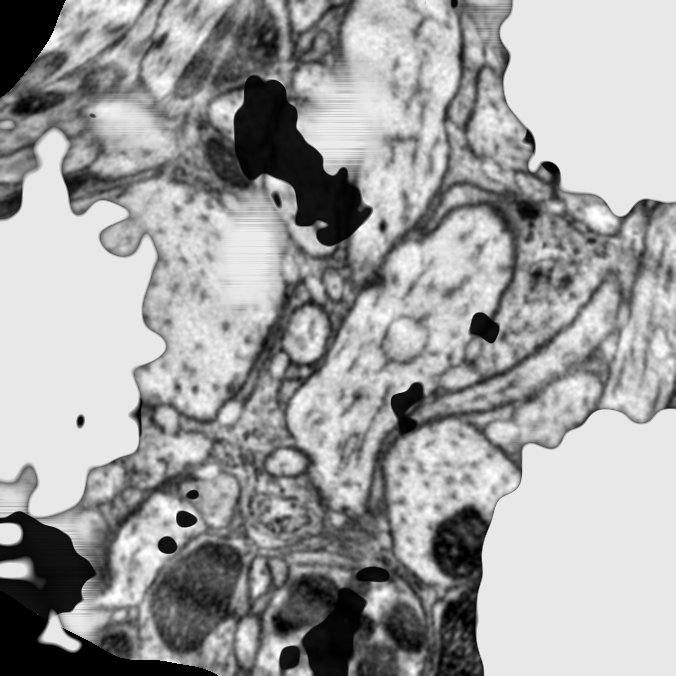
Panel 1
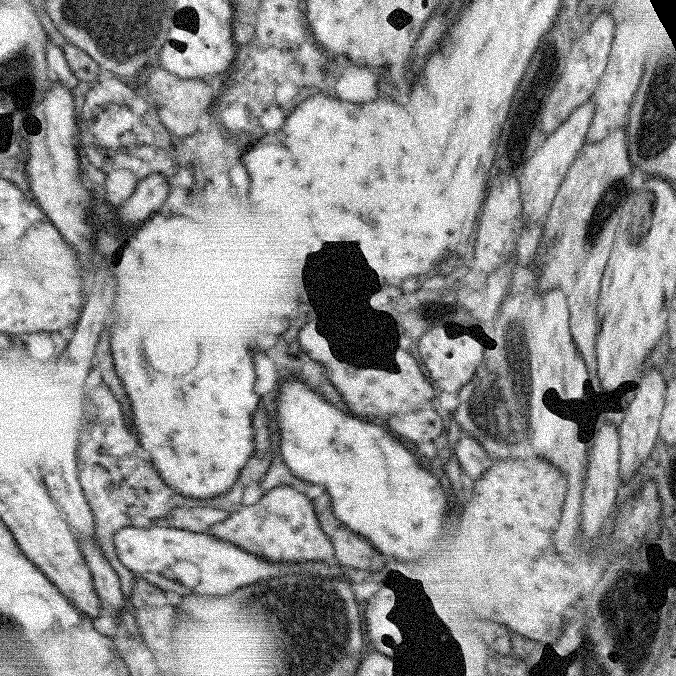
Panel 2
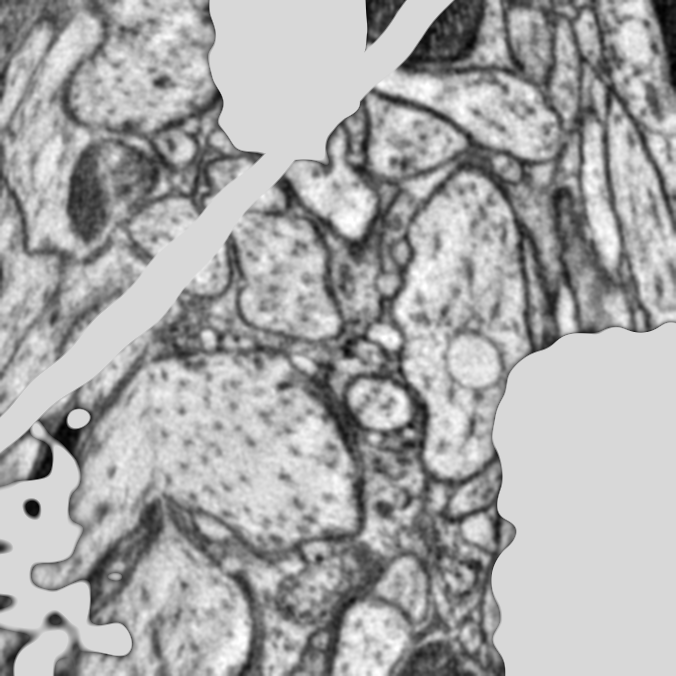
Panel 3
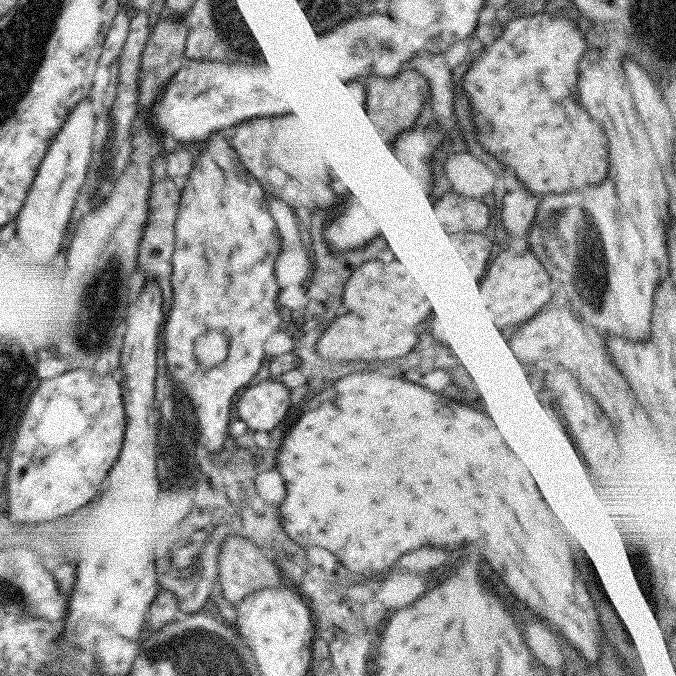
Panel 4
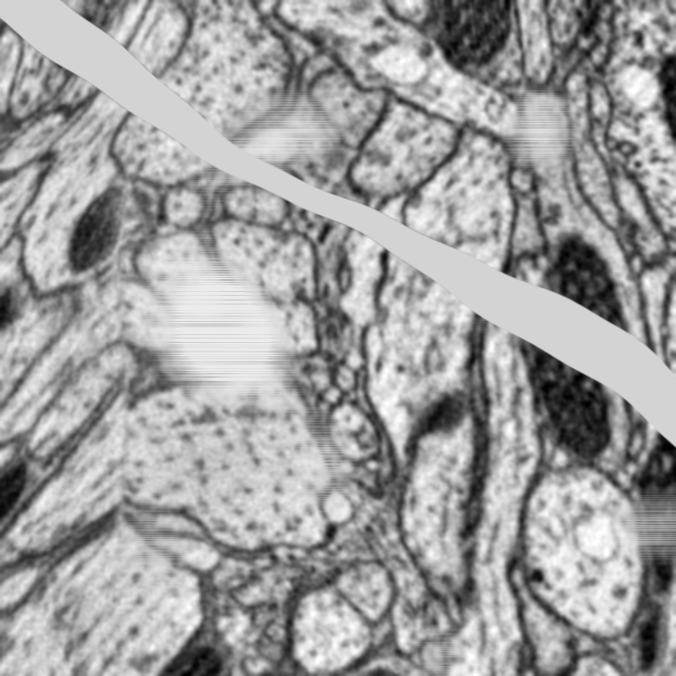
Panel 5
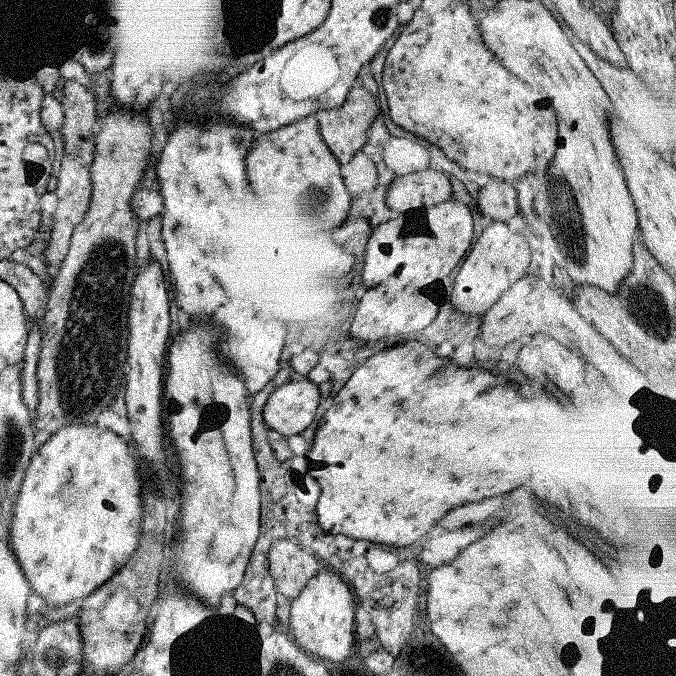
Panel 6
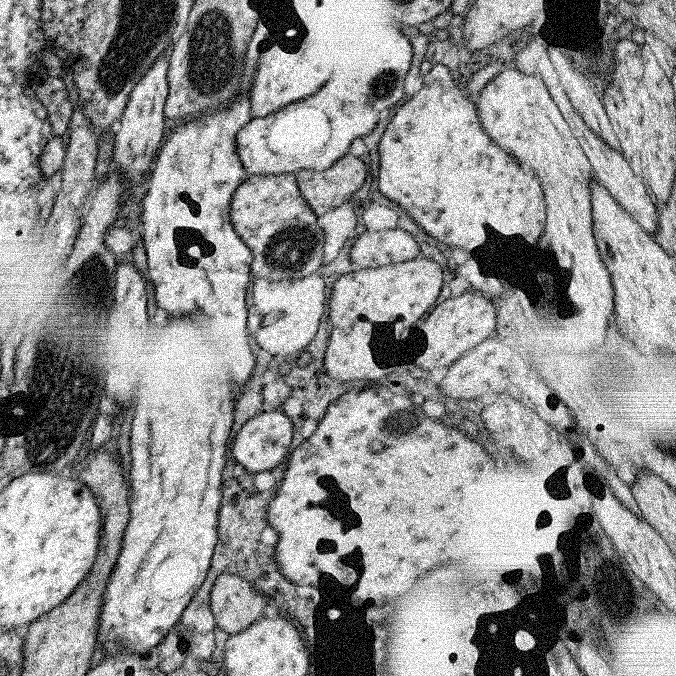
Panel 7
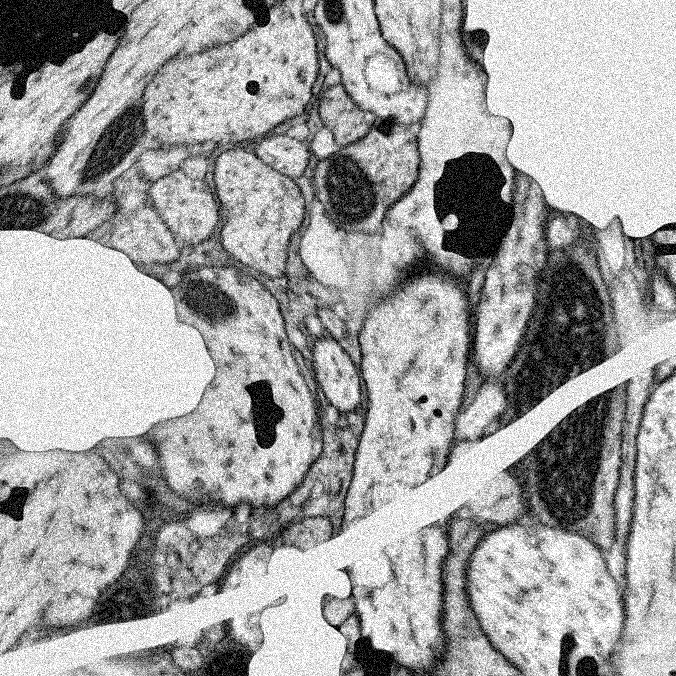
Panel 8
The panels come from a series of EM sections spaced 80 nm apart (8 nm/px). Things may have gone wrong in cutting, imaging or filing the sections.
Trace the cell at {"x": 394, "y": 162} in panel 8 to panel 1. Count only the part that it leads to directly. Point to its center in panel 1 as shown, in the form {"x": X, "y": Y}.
{"x": 501, "y": 127}

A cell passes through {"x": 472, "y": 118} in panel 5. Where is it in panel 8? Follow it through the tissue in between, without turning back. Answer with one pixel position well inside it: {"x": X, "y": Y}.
{"x": 345, "y": 7}

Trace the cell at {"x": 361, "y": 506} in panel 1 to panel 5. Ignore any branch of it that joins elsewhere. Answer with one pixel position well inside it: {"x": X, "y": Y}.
{"x": 458, "y": 216}

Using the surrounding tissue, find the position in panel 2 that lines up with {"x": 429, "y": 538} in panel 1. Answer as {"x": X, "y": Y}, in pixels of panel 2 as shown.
{"x": 5, "y": 222}

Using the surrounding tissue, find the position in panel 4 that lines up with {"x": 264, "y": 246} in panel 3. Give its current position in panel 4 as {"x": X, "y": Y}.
{"x": 411, "y": 291}

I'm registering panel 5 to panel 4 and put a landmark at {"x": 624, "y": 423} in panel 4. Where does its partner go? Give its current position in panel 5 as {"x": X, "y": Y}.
{"x": 44, "y": 385}

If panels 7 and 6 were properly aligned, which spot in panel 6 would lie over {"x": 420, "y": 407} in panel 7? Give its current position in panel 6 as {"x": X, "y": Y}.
{"x": 448, "y": 356}

